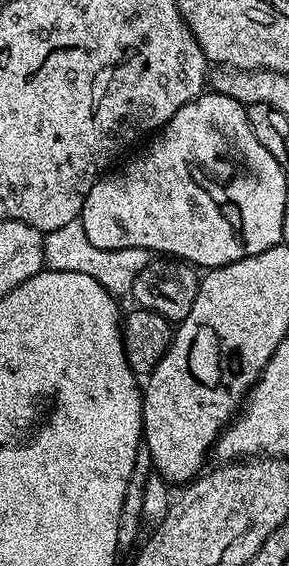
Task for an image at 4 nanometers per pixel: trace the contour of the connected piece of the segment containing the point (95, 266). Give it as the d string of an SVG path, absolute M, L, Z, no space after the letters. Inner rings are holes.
M80 219L66 223L64 227L55 227L55 231L44 234L43 251L46 258L51 259L52 268L59 271L79 271L91 275L98 283L105 286L110 293L120 294L120 289L128 290L137 281L137 276L150 268L151 254L147 249L104 249L95 247L91 239L87 239L87 231L83 231Z

